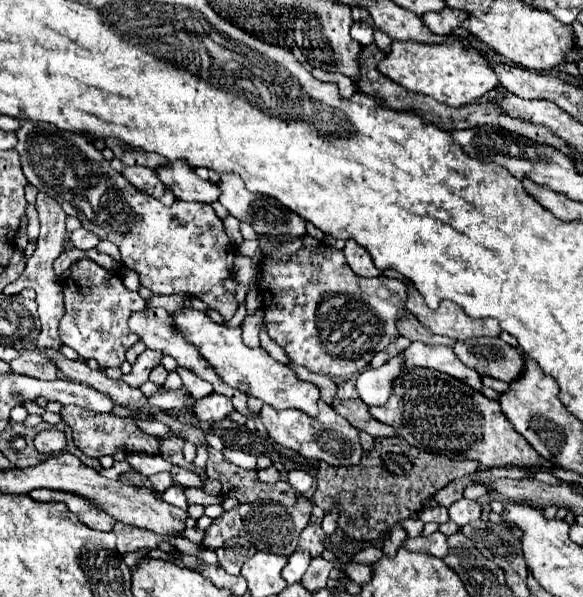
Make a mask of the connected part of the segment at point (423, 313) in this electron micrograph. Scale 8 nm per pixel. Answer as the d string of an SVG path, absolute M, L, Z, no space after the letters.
M401 278L401 282L407 286L409 292L405 308L411 314L415 314L417 320L423 322L435 334L445 334L455 340L465 340L475 336L499 336L501 328L495 318L483 318L483 320L467 318L467 314L451 300L443 300L437 310L431 310L427 308L423 296L417 292L415 284L409 278Z

